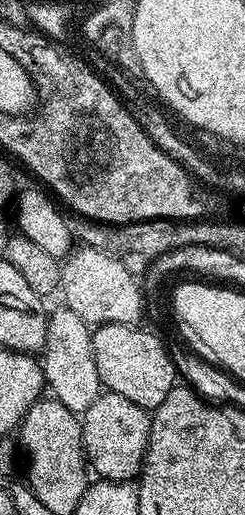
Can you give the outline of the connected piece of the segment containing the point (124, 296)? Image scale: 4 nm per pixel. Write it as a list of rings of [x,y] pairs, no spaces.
[[[79,245],[66,255],[61,268],[60,294],[66,297],[64,306],[85,322],[115,322],[132,326],[143,321],[143,287],[139,279],[120,264],[120,260],[112,260],[112,256],[104,256],[104,252],[96,252],[96,248],[91,246]]]

